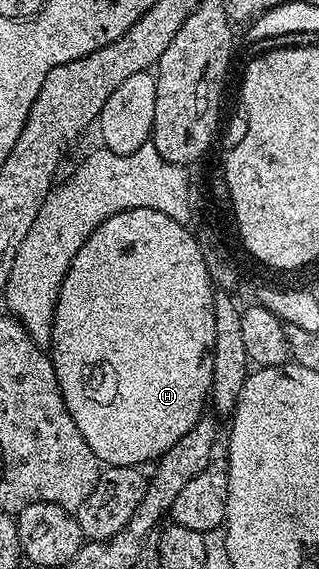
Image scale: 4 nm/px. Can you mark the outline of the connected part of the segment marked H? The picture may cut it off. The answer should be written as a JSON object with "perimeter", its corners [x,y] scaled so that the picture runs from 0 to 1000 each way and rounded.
{"perimeter":[[[461,364],[401,367],[389,374],[364,374],[339,381],[339,388],[326,388],[326,395],[304,399],[288,417],[276,417],[276,424],[263,424],[251,445],[238,445],[188,508],[157,610],[169,654],[201,705],[213,712],[213,726],[226,726],[226,740],[238,740],[238,754],[263,761],[263,775],[276,775],[288,796],[301,796],[301,803],[323,815],[348,821],[433,821],[448,817],[445,814],[467,815],[473,810],[492,810],[530,786],[552,782],[552,775],[564,775],[564,768],[577,768],[577,761],[589,761],[589,754],[602,754],[602,747],[614,747],[614,740],[639,726],[633,707],[643,710],[658,692],[652,626],[671,606],[677,578],[674,517],[677,506],[658,494],[652,473],[643,471],[639,452],[630,450],[611,408],[586,394],[539,388],[539,381],[514,381],[514,374],[489,367]]]}

